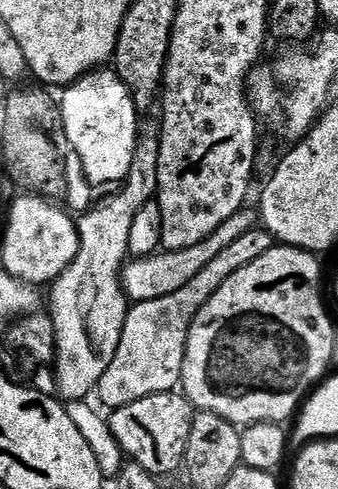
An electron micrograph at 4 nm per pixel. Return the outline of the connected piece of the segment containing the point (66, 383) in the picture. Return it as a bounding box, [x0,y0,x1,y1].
[47,124,160,402]

